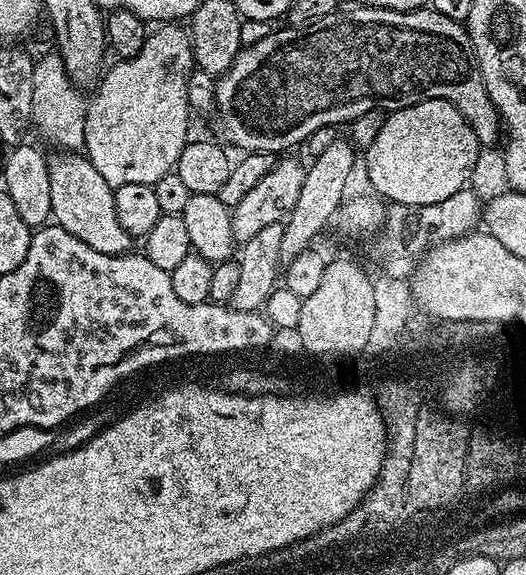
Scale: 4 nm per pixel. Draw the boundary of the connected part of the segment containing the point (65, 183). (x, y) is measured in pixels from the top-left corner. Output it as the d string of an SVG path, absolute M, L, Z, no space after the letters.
M58 152L55 158L49 159L48 184L52 184L52 208L50 209L53 221L64 232L72 232L76 240L84 240L88 248L96 248L96 252L105 254L124 254L131 249L132 239L124 228L120 228L120 219L116 216L116 204L114 203L114 187L108 185L104 176L92 168L92 164L85 156L78 152Z

